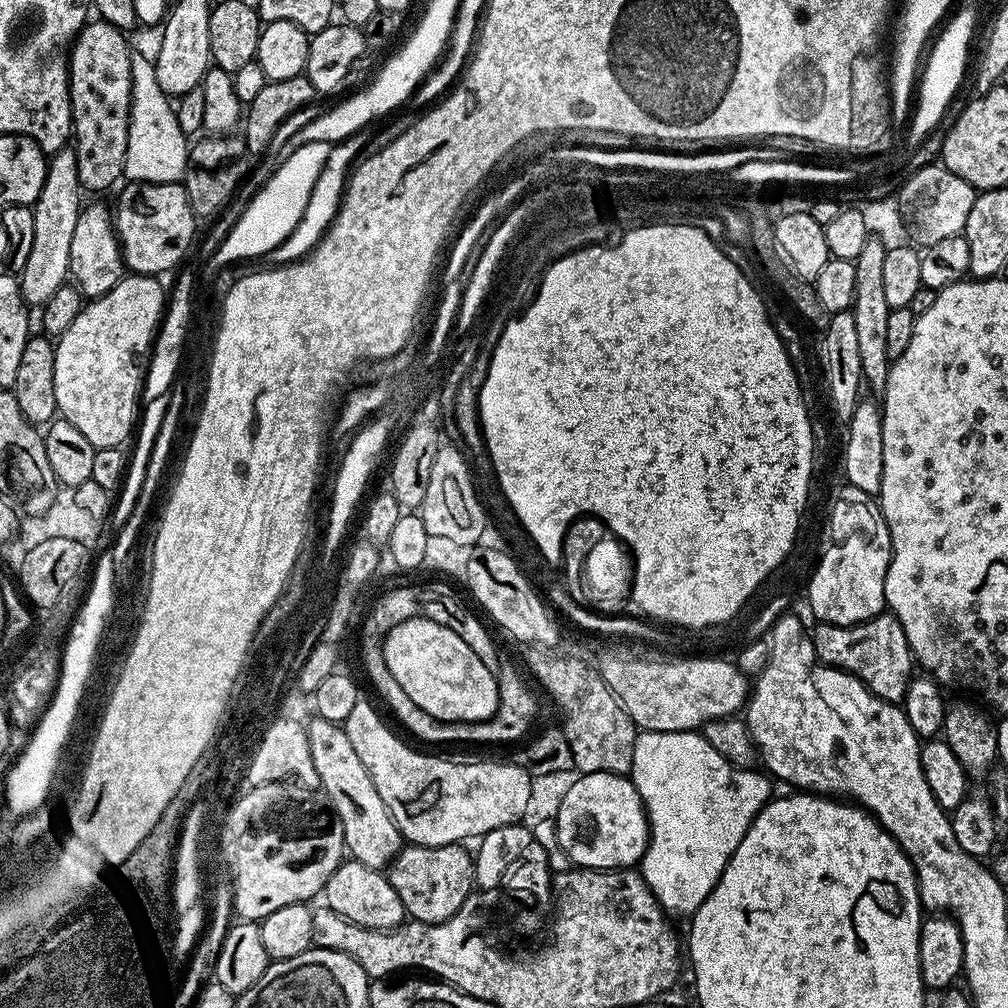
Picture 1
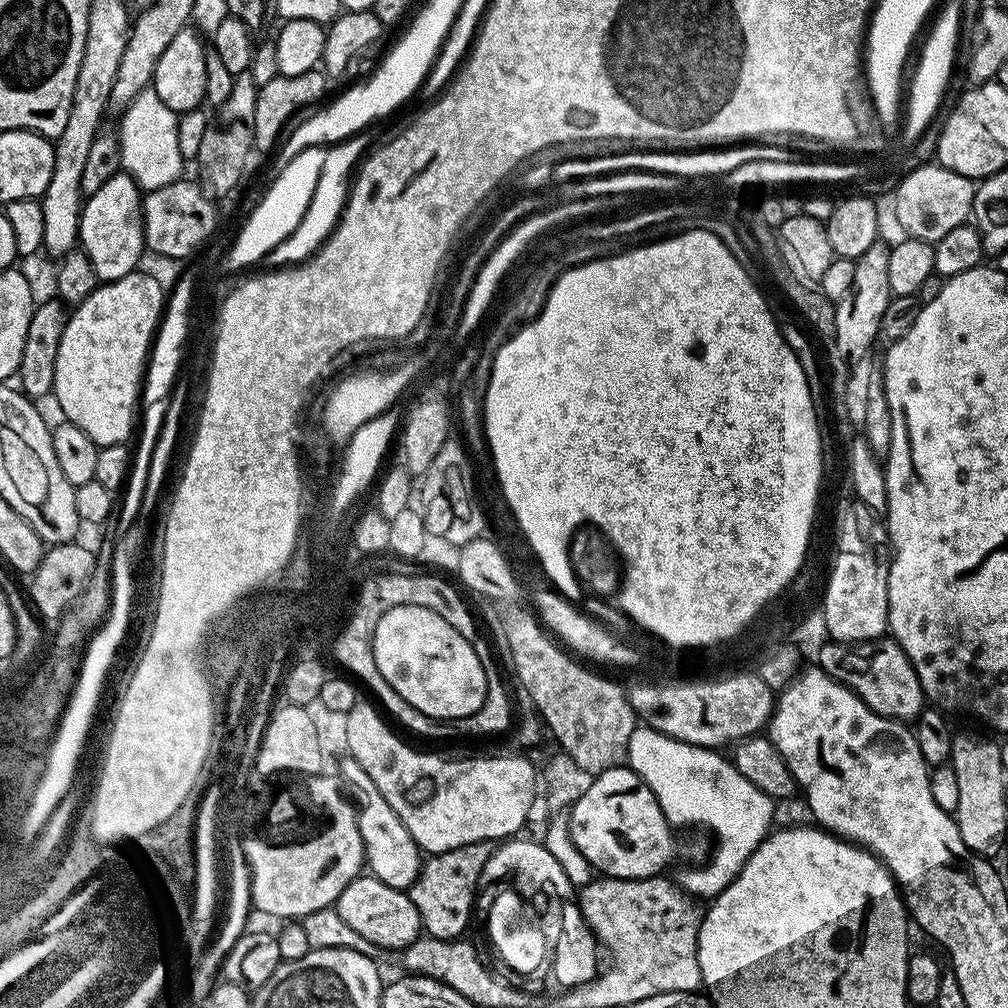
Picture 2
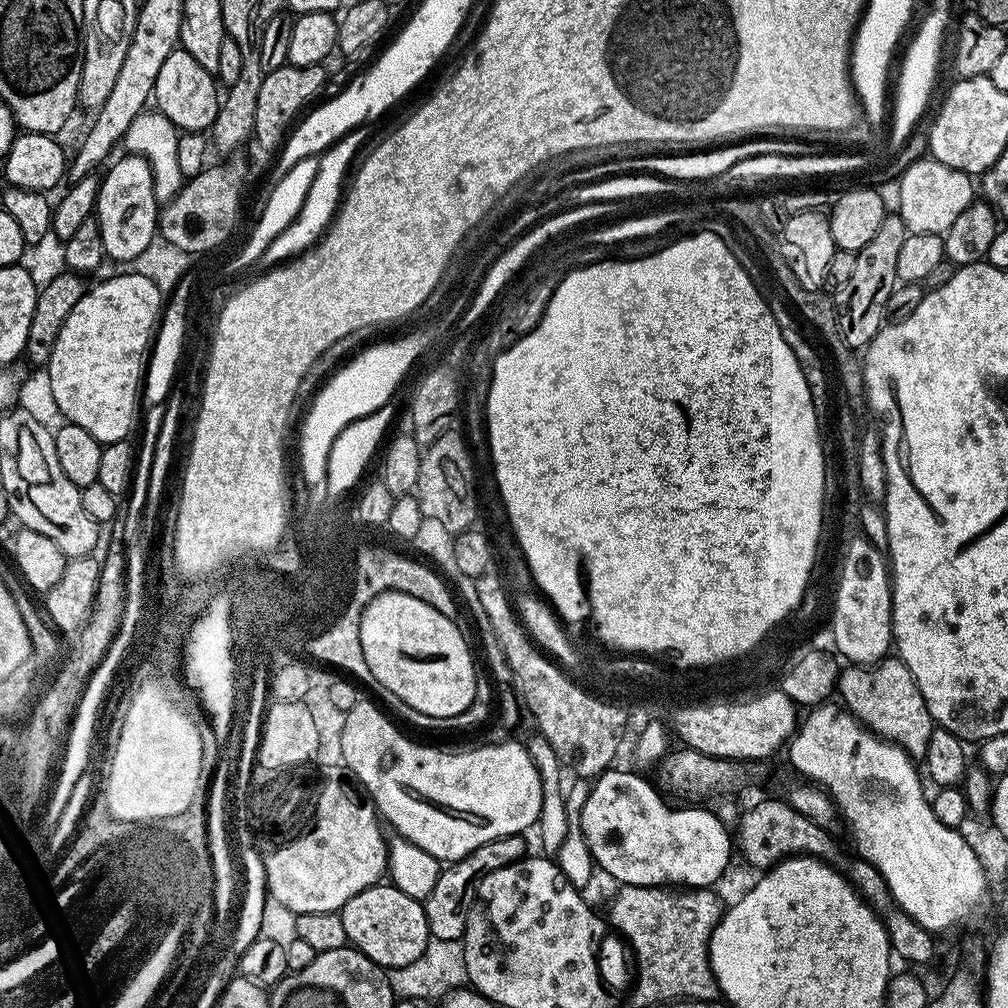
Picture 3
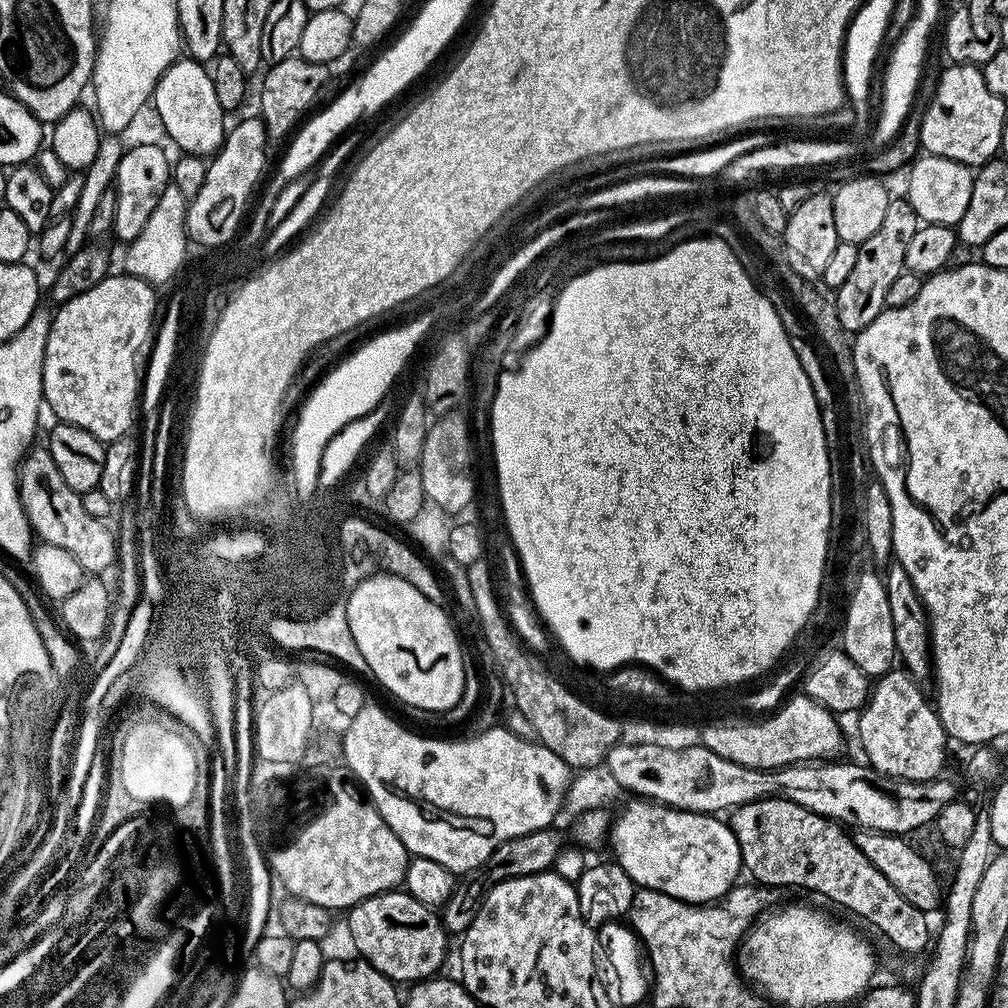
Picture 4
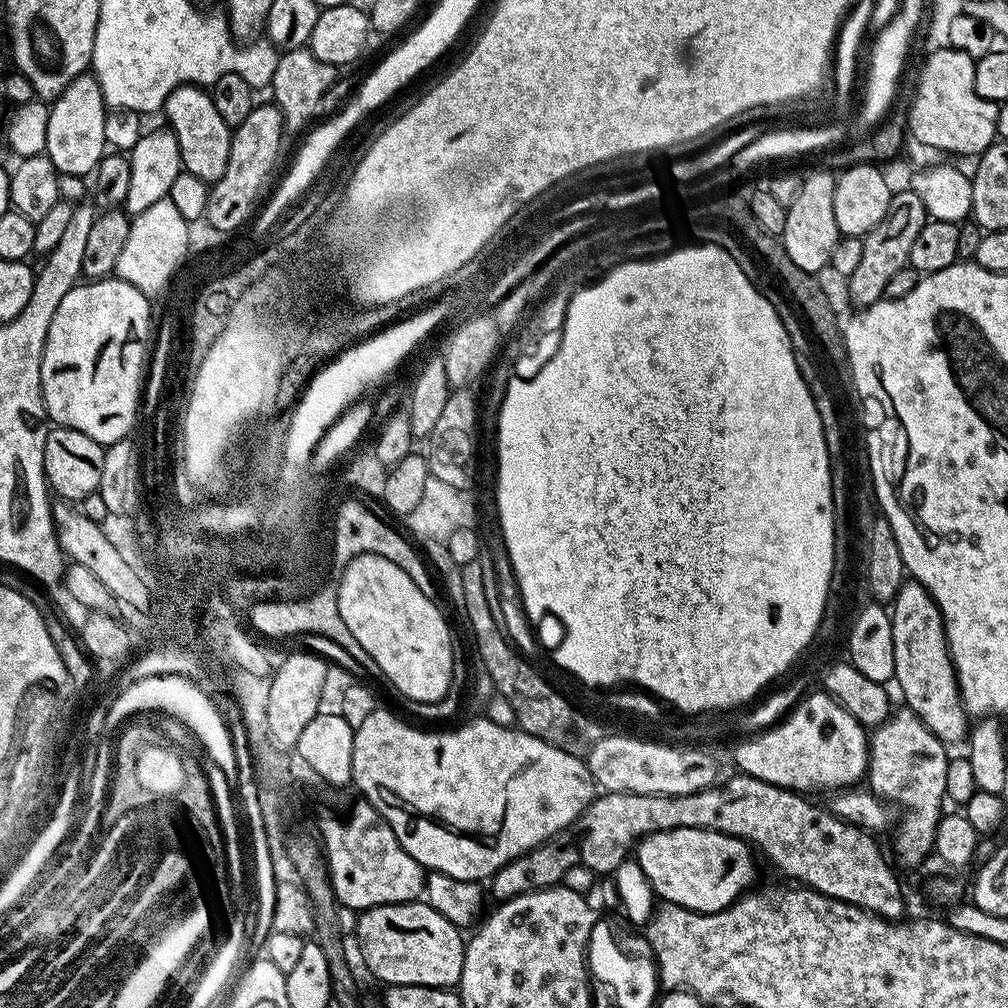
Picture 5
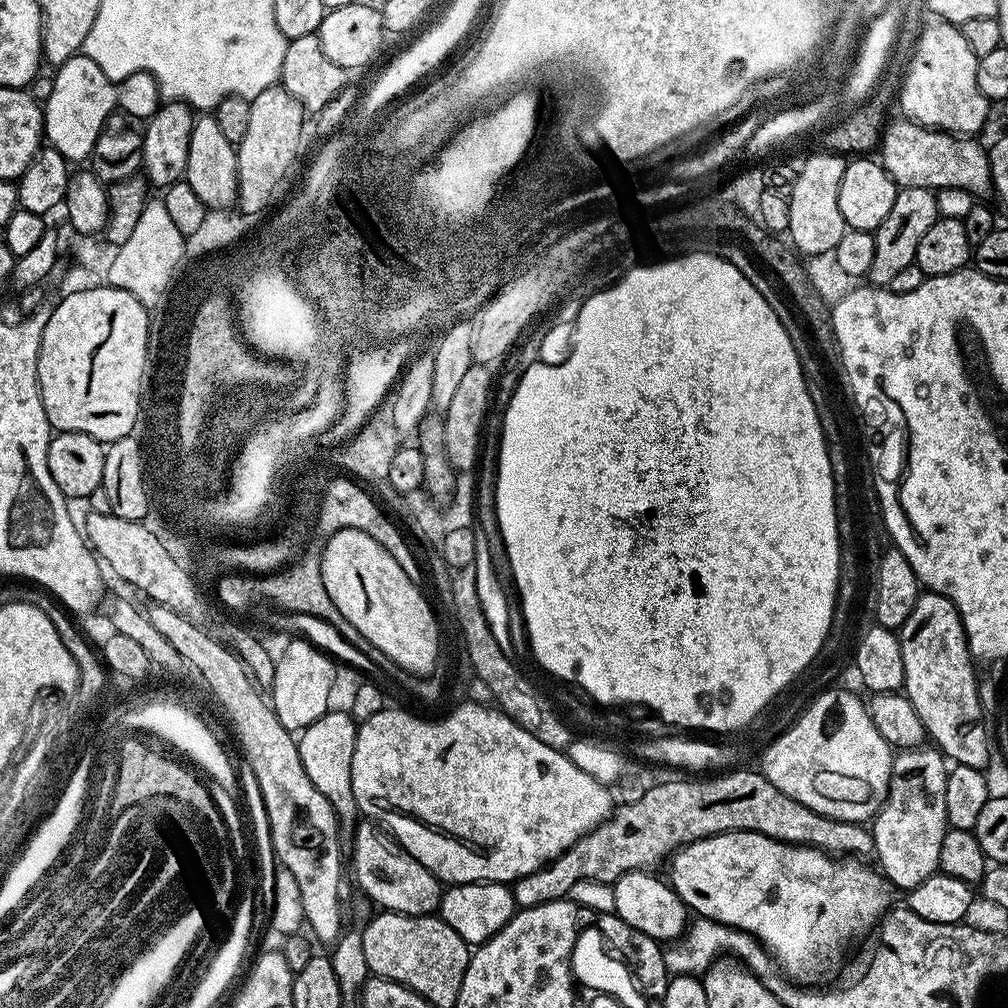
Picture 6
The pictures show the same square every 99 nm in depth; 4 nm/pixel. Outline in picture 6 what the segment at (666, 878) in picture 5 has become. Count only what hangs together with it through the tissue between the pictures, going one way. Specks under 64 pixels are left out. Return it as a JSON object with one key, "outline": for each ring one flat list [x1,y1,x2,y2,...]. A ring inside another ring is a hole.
{"outline":[[723,832,717,836,707,836,701,840,695,840,693,844,688,844,672,853,670,857,670,865,672,864,670,885,685,907,693,913,696,911,695,915,697,917,725,924,727,928,737,928,743,932,748,932,755,940,759,940,768,949,768,954,772,957,777,969,789,981,800,986,816,986,821,982,835,981,832,979,839,974,840,967,844,964,844,955,851,950,852,943,870,928,875,929,893,907,892,895,894,895,894,889,892,884,871,863,869,863,870,865,864,863,868,862,860,858,837,858,827,852,821,852,819,848,787,844,781,840,770,838,761,832]]}

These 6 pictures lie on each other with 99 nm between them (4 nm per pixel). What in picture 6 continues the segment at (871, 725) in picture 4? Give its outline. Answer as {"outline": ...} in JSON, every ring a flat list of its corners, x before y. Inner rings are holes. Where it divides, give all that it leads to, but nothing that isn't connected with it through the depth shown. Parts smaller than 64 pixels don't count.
{"outline":[[932,746,905,748,897,751,892,757,892,777,888,783,888,798,881,806,880,813,871,821,870,831,874,857,876,856,877,860,875,863,883,876,892,884,893,889,914,889,938,872,943,836,950,829,946,814,946,782,949,771,944,753]]}

